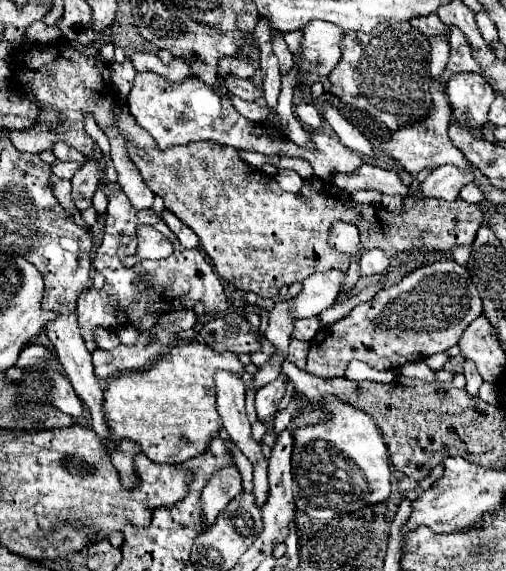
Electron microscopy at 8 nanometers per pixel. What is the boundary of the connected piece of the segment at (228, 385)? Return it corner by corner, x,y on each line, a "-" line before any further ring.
217,372
215,374
215,384
217,384
217,410
219,410
219,416
223,418
223,426
225,430
229,432
229,436
235,440
235,444
239,446
239,450
253,462
253,478
255,478
255,502
259,506
265,504
267,500
267,494
269,494
269,484
267,484
267,460
261,452
261,444
257,444
253,438
251,438
251,424
245,416
245,384
241,378
237,378
235,374
231,372

